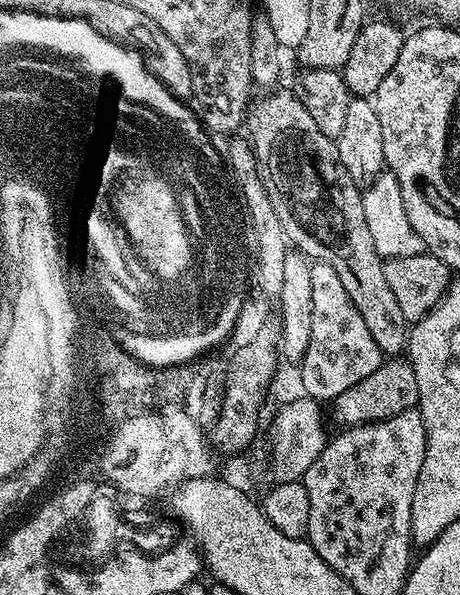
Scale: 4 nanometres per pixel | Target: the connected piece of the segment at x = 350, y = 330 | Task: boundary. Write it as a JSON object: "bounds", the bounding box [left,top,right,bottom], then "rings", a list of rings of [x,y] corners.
{"bounds":[298,261,386,403],"rings":[[[312,261],[311,266],[310,284],[314,291],[314,320],[310,327],[310,347],[306,347],[306,355],[304,360],[299,362],[298,369],[300,369],[300,385],[304,388],[301,390],[321,403],[328,403],[333,397],[342,395],[342,391],[354,387],[354,383],[366,379],[366,375],[378,371],[378,367],[386,358],[380,352],[378,343],[374,343],[374,338],[370,336],[362,315],[358,315],[358,307],[354,307],[350,295],[346,295],[346,287],[342,287],[334,267],[321,261]]]}

